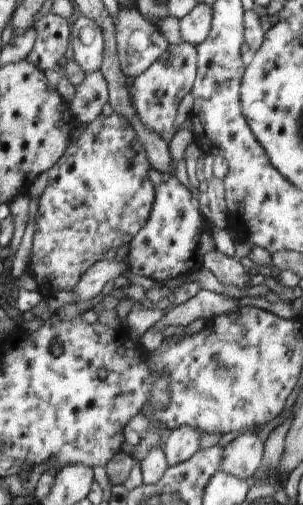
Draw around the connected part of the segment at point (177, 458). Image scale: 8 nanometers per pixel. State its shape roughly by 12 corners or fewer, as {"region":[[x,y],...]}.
{"region":[[171,430],[161,446],[169,466],[190,459],[202,433]]}

